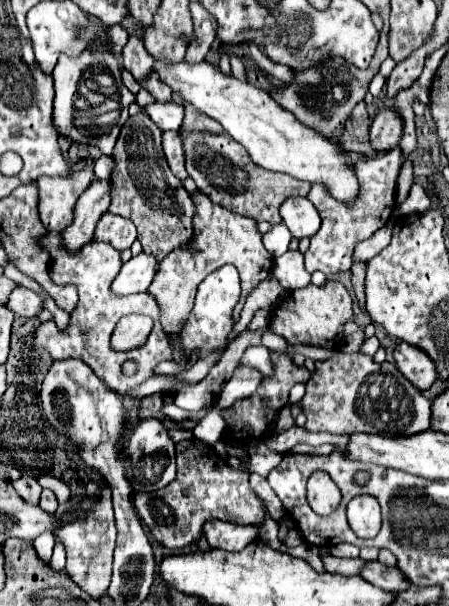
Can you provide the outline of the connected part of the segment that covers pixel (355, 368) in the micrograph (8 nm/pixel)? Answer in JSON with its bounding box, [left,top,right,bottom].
[299,350,431,436]

